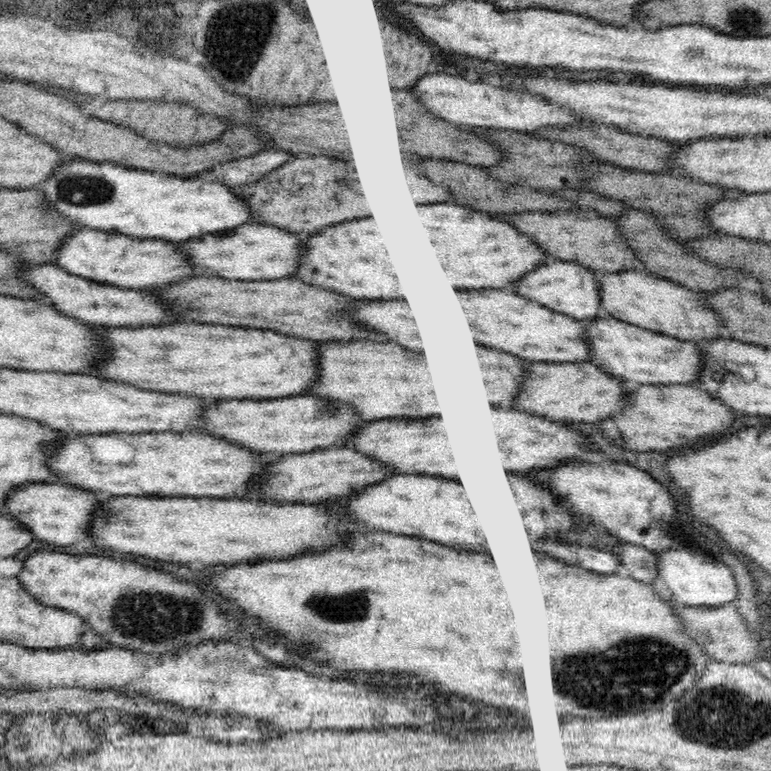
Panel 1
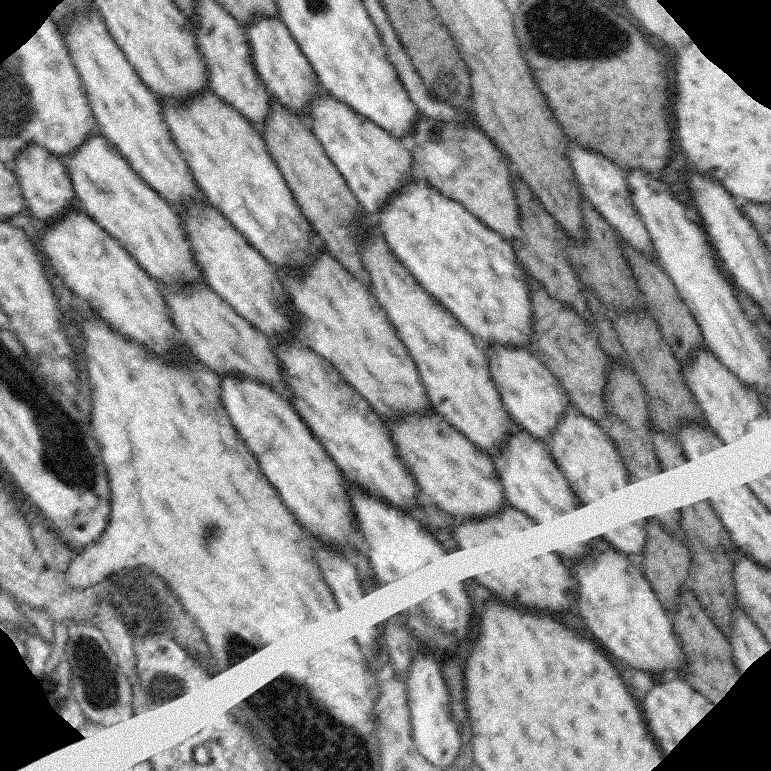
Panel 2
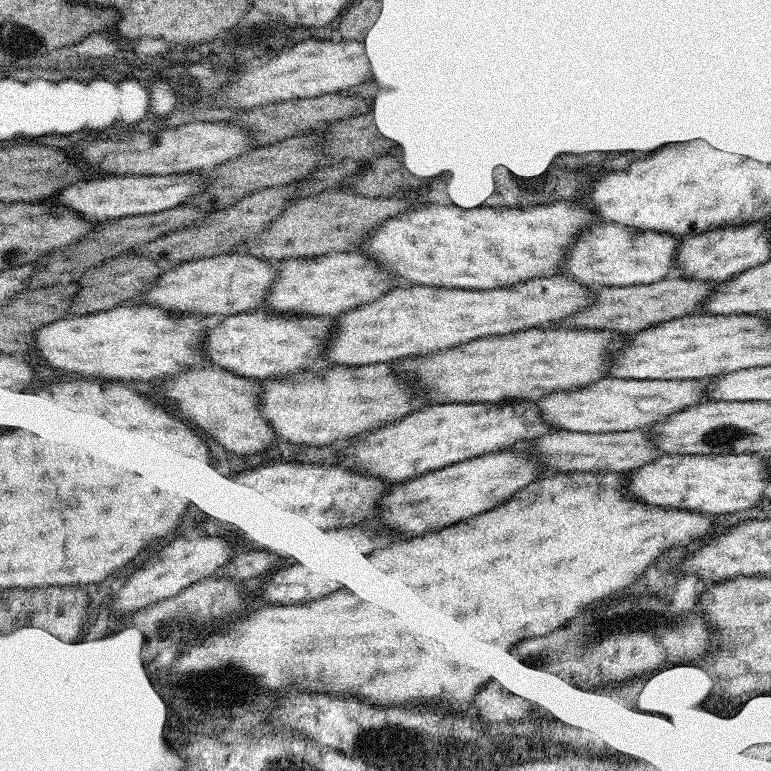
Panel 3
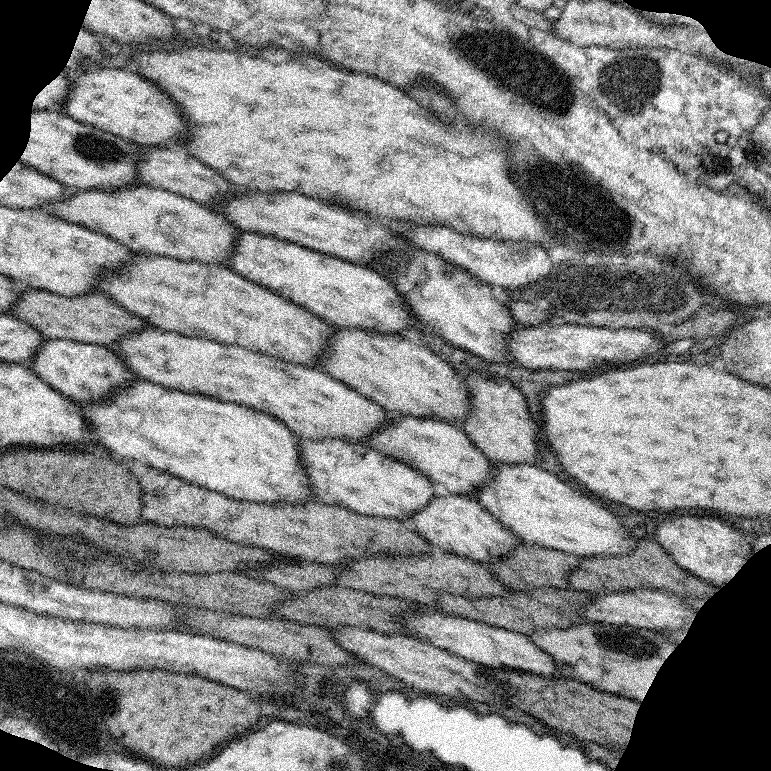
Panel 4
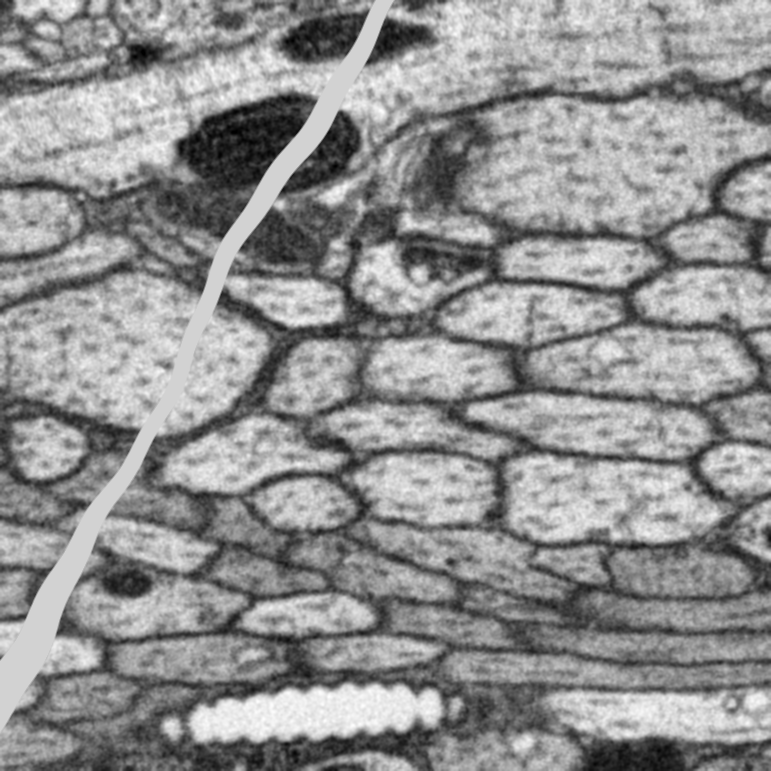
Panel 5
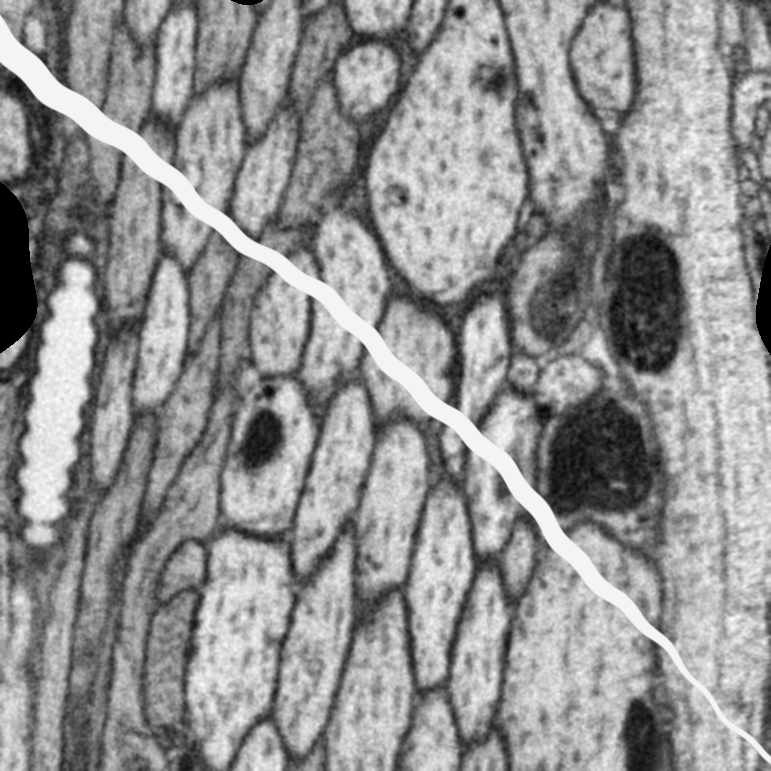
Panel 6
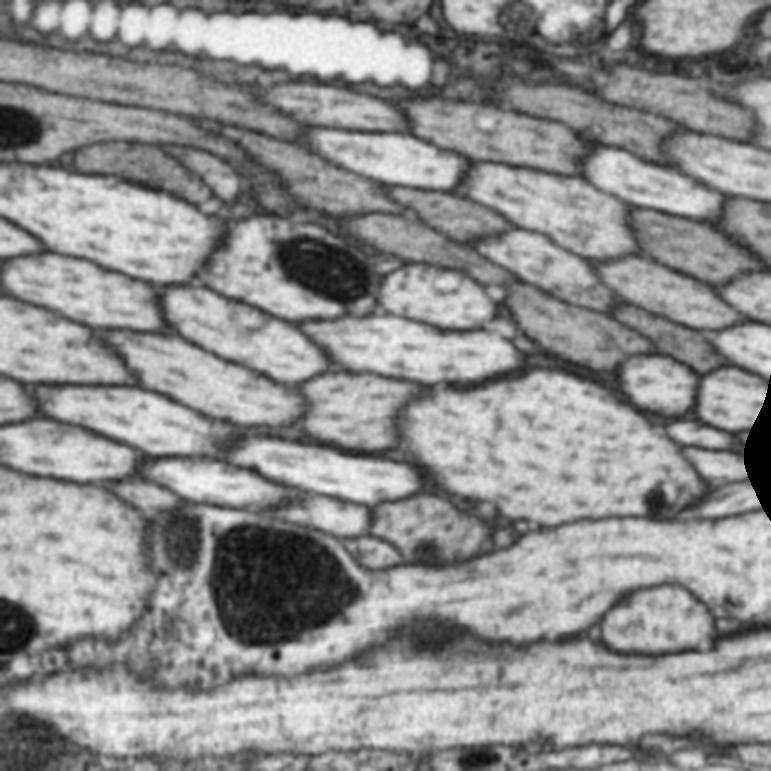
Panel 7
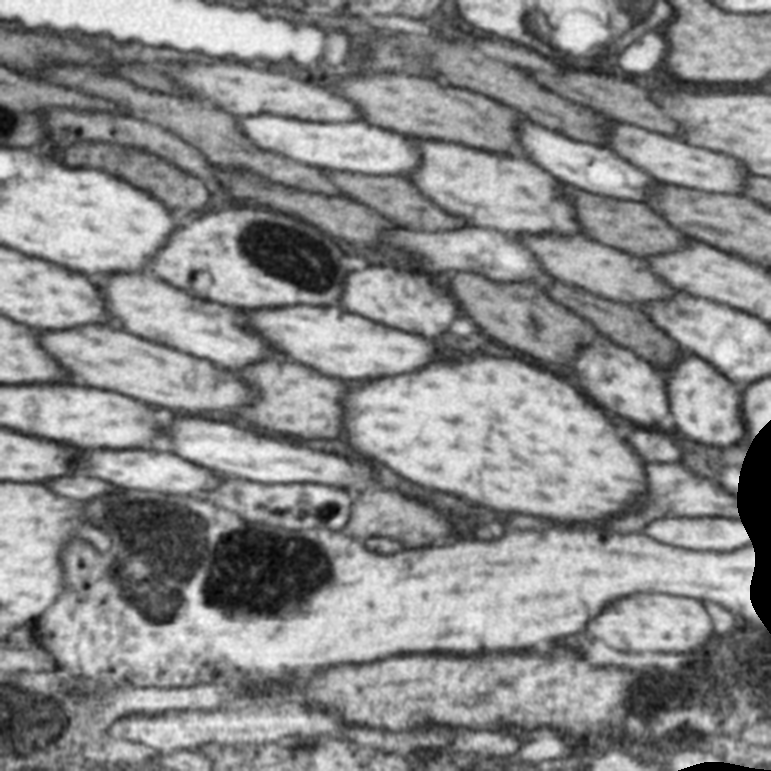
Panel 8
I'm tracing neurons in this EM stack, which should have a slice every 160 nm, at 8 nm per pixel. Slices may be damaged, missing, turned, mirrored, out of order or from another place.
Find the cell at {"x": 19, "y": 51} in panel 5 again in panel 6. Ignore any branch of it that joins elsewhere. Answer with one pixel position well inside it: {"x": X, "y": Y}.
{"x": 758, "y": 83}

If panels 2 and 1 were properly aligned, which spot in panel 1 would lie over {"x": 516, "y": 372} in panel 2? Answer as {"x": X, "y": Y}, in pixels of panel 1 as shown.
{"x": 509, "y": 284}

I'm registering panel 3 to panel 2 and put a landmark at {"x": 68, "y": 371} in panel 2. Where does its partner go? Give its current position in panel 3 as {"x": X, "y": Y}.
{"x": 605, "y": 584}

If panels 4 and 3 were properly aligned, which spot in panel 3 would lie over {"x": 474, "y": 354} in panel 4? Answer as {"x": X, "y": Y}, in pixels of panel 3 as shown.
{"x": 331, "y": 466}

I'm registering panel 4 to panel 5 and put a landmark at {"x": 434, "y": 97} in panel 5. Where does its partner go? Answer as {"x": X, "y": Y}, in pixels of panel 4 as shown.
{"x": 435, "y": 95}

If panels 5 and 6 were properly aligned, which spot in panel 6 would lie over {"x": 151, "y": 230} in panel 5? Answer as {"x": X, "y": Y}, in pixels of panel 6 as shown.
{"x": 570, "y": 172}

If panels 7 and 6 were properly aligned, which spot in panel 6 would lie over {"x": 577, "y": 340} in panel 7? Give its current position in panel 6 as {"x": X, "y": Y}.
{"x": 326, "y": 198}

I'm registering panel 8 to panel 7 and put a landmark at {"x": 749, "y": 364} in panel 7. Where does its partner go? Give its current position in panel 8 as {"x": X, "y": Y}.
{"x": 745, "y": 361}

